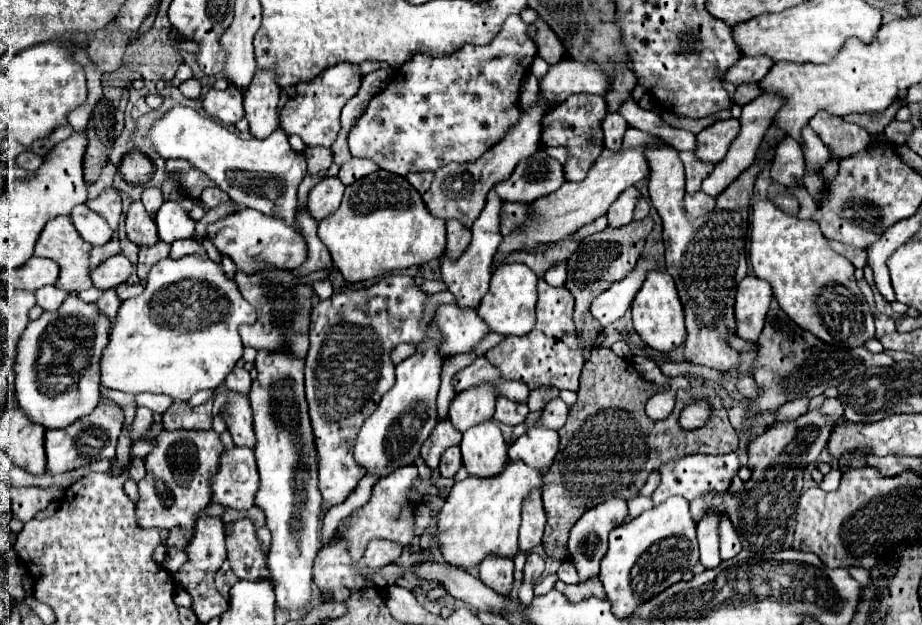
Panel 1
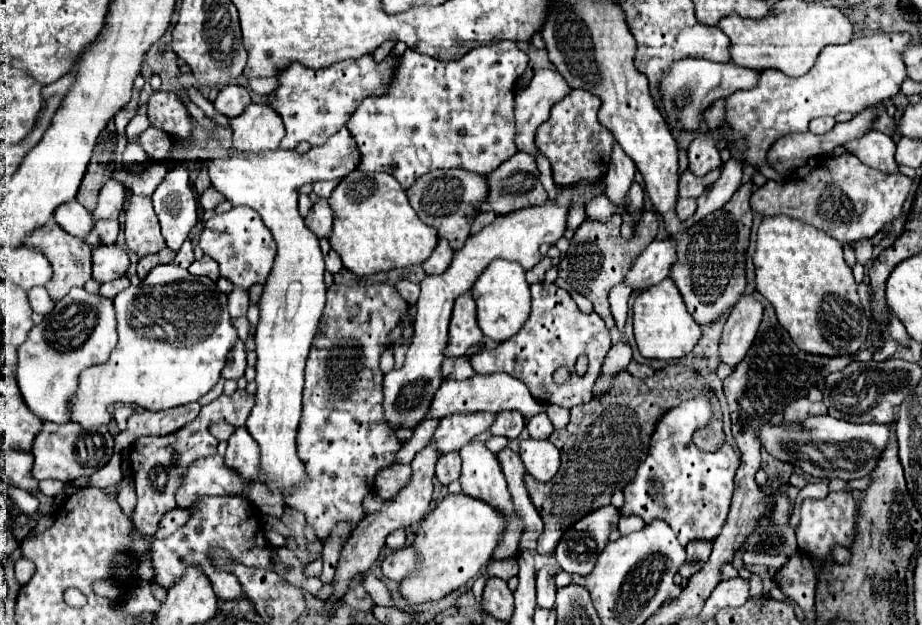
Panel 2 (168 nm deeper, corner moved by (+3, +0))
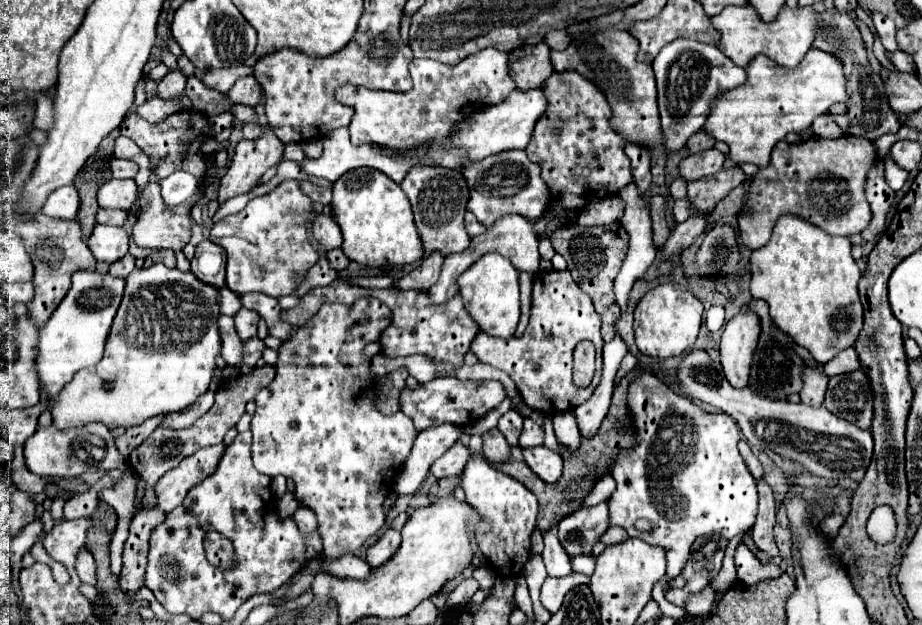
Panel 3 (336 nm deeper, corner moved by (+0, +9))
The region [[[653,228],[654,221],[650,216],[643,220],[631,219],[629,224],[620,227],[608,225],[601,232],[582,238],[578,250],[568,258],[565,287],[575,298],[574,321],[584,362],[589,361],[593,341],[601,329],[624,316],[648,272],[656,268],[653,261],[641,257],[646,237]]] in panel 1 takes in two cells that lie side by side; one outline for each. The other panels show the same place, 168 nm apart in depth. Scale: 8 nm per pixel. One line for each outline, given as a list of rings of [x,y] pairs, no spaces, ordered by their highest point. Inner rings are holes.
[[[650,216],[643,220],[629,221],[629,224],[612,227],[607,226],[601,232],[586,236],[580,241],[578,250],[568,258],[565,287],[575,298],[574,321],[584,362],[588,362],[593,352],[593,341],[597,339],[602,329],[600,323],[589,314],[590,303],[598,294],[605,292],[614,285],[614,282],[623,280],[635,270],[643,253],[646,237],[653,231],[654,221]]]
[[[640,257],[632,273],[623,280],[614,282],[612,287],[593,298],[590,303],[589,314],[600,323],[602,328],[622,318],[630,308],[631,301],[640,290],[648,272],[655,268],[656,265],[653,261]]]

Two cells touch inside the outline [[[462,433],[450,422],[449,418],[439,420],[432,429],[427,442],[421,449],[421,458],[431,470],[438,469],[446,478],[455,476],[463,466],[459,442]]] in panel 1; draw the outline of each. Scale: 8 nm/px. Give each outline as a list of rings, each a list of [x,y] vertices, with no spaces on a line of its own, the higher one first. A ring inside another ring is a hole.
[[[449,418],[439,420],[436,427],[432,429],[427,442],[423,444],[421,458],[431,470],[437,469],[444,451],[452,446],[459,445],[461,439],[462,433],[455,428]]]
[[[455,445],[444,451],[437,469],[440,471],[440,475],[452,478],[461,466],[463,466],[463,458],[461,456],[460,445]]]

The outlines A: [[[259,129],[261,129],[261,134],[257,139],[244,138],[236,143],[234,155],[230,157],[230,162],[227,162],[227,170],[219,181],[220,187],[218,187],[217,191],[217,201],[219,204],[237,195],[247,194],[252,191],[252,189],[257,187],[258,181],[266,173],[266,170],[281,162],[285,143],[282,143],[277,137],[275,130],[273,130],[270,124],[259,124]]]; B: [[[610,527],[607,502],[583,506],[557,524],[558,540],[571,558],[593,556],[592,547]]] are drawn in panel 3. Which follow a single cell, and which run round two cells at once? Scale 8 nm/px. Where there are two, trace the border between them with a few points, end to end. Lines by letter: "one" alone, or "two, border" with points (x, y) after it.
A: one
B: one

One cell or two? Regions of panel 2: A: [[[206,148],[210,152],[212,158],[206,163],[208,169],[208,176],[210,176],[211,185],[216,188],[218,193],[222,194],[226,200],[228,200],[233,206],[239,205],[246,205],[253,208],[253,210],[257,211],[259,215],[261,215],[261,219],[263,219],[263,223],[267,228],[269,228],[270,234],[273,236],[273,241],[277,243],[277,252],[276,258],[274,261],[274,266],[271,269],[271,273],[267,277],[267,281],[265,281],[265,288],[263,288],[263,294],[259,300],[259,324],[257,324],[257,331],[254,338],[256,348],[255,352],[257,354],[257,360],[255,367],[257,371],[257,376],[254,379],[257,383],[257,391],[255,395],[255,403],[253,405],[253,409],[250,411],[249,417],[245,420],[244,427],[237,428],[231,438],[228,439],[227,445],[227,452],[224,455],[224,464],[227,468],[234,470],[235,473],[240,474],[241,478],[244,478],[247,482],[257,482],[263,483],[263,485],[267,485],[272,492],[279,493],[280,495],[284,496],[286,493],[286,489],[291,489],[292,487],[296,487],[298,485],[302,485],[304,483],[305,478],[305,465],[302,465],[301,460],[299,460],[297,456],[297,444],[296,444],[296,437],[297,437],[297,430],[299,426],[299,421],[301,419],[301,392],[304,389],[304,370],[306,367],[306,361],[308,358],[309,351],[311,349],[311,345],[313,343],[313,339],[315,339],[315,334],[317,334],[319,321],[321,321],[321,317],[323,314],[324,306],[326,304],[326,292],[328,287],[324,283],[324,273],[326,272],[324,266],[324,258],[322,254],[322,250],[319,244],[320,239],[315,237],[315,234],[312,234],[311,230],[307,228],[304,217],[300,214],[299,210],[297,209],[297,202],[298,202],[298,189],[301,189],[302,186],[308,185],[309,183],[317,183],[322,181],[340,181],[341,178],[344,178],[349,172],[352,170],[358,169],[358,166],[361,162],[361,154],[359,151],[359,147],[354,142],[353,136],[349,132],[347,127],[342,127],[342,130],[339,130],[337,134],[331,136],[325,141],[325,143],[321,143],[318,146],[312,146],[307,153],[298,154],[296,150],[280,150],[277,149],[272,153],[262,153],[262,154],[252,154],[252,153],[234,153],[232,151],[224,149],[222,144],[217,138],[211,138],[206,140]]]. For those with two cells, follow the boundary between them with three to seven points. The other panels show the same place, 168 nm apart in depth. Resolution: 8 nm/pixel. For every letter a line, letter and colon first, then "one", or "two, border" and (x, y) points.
A: two, border (243, 427), (259, 447), (258, 480)

